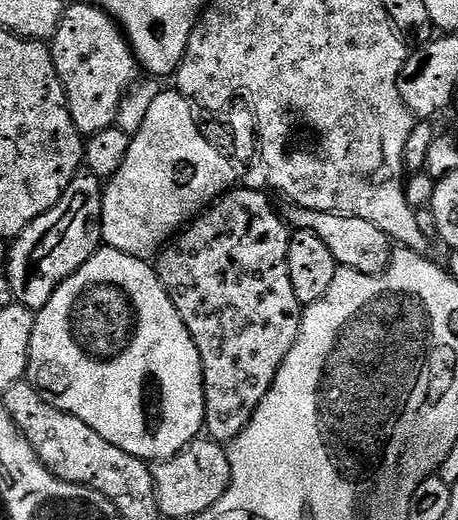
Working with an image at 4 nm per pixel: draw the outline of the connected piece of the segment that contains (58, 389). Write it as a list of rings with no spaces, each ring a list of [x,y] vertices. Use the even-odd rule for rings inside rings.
[[[105,246],[99,247],[99,249],[99,252],[92,253],[90,257],[87,255],[73,269],[73,272],[75,271],[74,277],[72,277],[73,272],[69,277],[71,290],[76,295],[82,296],[86,305],[83,308],[72,309],[70,320],[58,308],[50,308],[47,312],[39,311],[37,313],[36,323],[30,330],[30,341],[24,351],[25,379],[33,384],[43,397],[48,398],[51,404],[55,404],[60,410],[80,418],[80,422],[84,422],[92,430],[96,430],[96,434],[100,434],[100,438],[108,438],[108,442],[112,442],[112,446],[120,446],[120,450],[132,454],[143,462],[154,462],[173,453],[191,435],[191,433],[189,434],[190,423],[194,420],[194,398],[197,399],[200,390],[201,365],[198,362],[197,352],[193,347],[191,338],[174,311],[170,296],[163,291],[162,284],[158,280],[158,273],[154,271],[153,267],[149,263],[145,264],[145,259],[142,256],[131,256],[129,252],[121,252]]]

